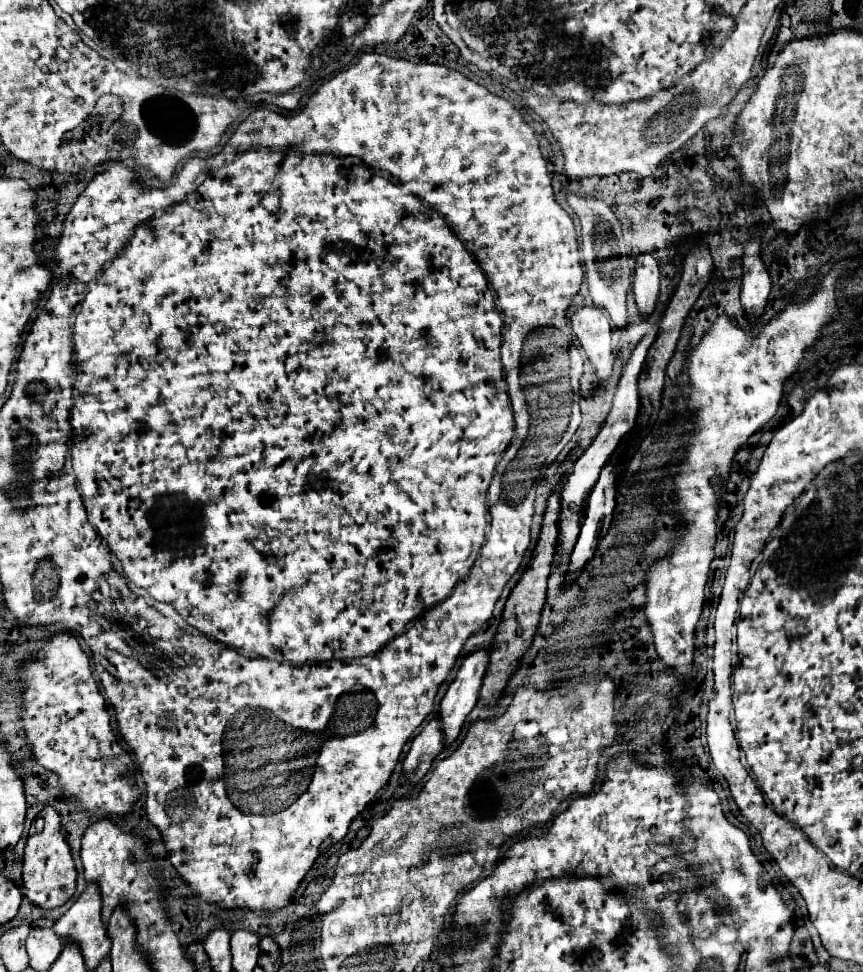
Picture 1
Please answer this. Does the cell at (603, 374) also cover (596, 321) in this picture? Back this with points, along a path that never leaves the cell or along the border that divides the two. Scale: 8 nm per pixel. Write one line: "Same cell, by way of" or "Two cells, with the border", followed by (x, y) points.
Same cell, by way of (603, 372)

